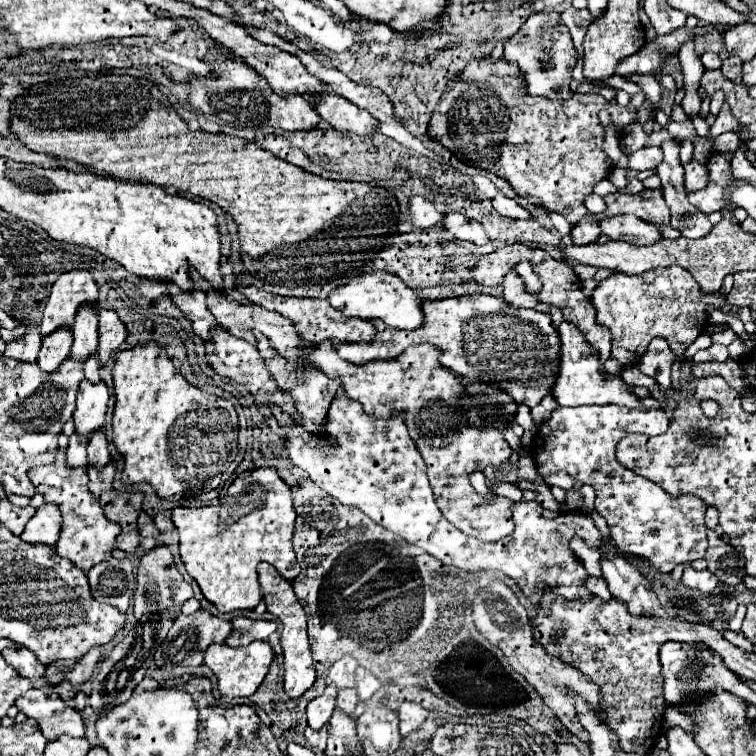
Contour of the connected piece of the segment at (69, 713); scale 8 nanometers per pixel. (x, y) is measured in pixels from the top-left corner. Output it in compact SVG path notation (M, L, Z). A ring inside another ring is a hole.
M32 689L24 693L24 697L16 699L16 707L26 717L32 717L40 723L40 729L48 737L48 741L54 741L62 733L68 733L72 737L84 737L86 733L80 713L68 707L66 701L62 701L54 693Z

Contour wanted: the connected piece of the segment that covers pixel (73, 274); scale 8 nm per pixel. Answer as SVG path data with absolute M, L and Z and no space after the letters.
M68 271L62 273L56 283L52 285L44 319L40 323L40 335L46 337L48 333L54 333L60 327L72 329L74 317L80 309L80 305L96 305L98 303L98 285L94 283L90 271Z

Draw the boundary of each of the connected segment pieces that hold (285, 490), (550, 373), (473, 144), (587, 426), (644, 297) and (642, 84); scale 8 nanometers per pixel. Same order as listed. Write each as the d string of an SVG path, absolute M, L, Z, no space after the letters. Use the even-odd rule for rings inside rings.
M276 469L246 471L230 485L216 507L172 511L172 521L180 533L180 557L186 571L198 583L202 595L220 611L254 609L262 595L256 567L260 561L276 567L286 581L300 575L300 565L292 549L294 507L290 487L278 477Z
M464 295L464 297L452 297L452 299L440 299L440 301L422 301L424 307L424 325L414 331L400 331L384 325L384 321L370 321L376 327L376 337L370 341L378 347L378 353L372 351L372 355L364 355L364 341L362 343L344 343L344 341L332 341L338 355L344 361L352 361L354 365L364 365L372 359L392 359L398 353L402 353L412 343L430 343L436 349L440 349L440 365L452 369L456 375L468 377L468 379L482 379L508 395L514 397L516 403L528 405L530 409L542 401L544 395L552 391L554 377L558 373L558 353L560 353L560 337L558 331L546 313L538 313L534 309L514 309L508 305L502 297L492 295Z
M490 57L472 59L464 71L448 81L448 89L444 91L438 107L432 111L428 121L428 139L442 143L448 151L452 151L462 163L478 169L492 171L494 175L506 179L512 189L526 197L532 205L542 207L546 211L556 211L566 217L570 225L578 225L580 219L588 213L584 207L584 197L592 193L592 187L606 179L612 171L612 161L604 153L604 129L598 119L598 111L606 109L612 117L612 123L618 133L632 123L644 125L652 115L652 105L646 101L638 109L620 107L608 103L602 95L572 95L568 101L552 101L546 97L530 97L528 89L524 89L524 77L520 77L520 67L512 65L504 59L492 61Z
M588 405L588 407L558 407L552 411L552 417L540 425L540 431L534 439L534 461L540 475L548 475L554 471L566 471L572 479L580 479L588 483L596 491L596 511L606 519L612 543L622 553L632 553L648 559L660 573L670 573L676 565L692 563L702 559L708 541L706 541L706 503L694 495L672 497L656 483L632 473L616 461L614 449L622 437L630 433L642 433L657 436L665 433L670 424L669 414L660 409L624 409L620 405Z
M678 265L646 271L644 275L624 275L616 271L600 281L590 301L596 309L596 323L612 335L612 357L622 367L638 365L642 353L646 353L650 341L656 337L666 339L676 359L682 359L690 343L708 327L708 311L726 305L724 295L702 293L694 277Z
M630 77L630 81L642 89L650 103L660 103L660 83L656 77Z

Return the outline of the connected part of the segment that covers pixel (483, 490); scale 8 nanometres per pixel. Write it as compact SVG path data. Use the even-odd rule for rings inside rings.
M472 473L472 475L470 475L470 481L472 481L472 487L474 487L480 495L484 495L486 499L490 499L490 497L492 497L490 489L486 487L485 478L482 473Z

